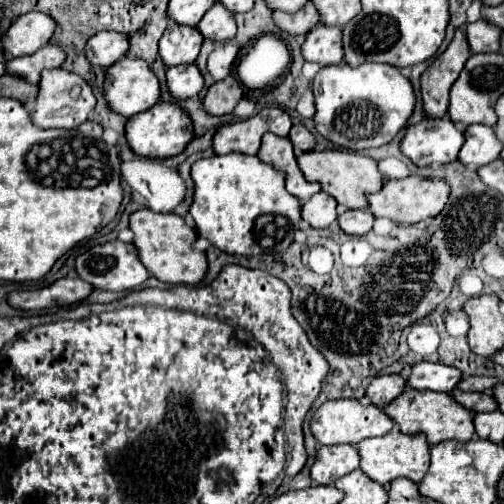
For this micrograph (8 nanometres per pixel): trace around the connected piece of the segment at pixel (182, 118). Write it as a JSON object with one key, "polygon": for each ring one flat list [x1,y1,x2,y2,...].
{"polygon":[[161,102,161,104,155,104,153,108,149,108,147,112,139,112,135,116,131,116,125,126,125,138,135,154,139,154,143,158,165,160,165,158,171,158,171,156,183,152,183,148,191,142,191,138,193,138,191,120,175,104]]}

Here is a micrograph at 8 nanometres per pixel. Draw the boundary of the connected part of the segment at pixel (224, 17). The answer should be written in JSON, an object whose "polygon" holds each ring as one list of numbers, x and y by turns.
{"polygon":[[213,4,213,6,207,10,207,14,199,20,197,30,199,30,201,36,207,38,207,40,227,42,227,40,231,40,231,38,235,36,237,26,235,26,233,16,231,16,227,10,223,10,223,6]]}

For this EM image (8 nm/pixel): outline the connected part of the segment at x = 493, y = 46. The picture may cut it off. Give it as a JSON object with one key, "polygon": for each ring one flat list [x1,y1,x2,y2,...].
{"polygon":[[479,20,465,26,465,36,471,48,471,54,481,52,497,52,499,50,499,28,489,26,489,22]]}

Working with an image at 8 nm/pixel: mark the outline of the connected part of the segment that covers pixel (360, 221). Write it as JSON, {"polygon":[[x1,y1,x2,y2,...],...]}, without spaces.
{"polygon":[[345,210,339,214,337,224,345,234,365,236,373,228,373,214,369,210]]}

